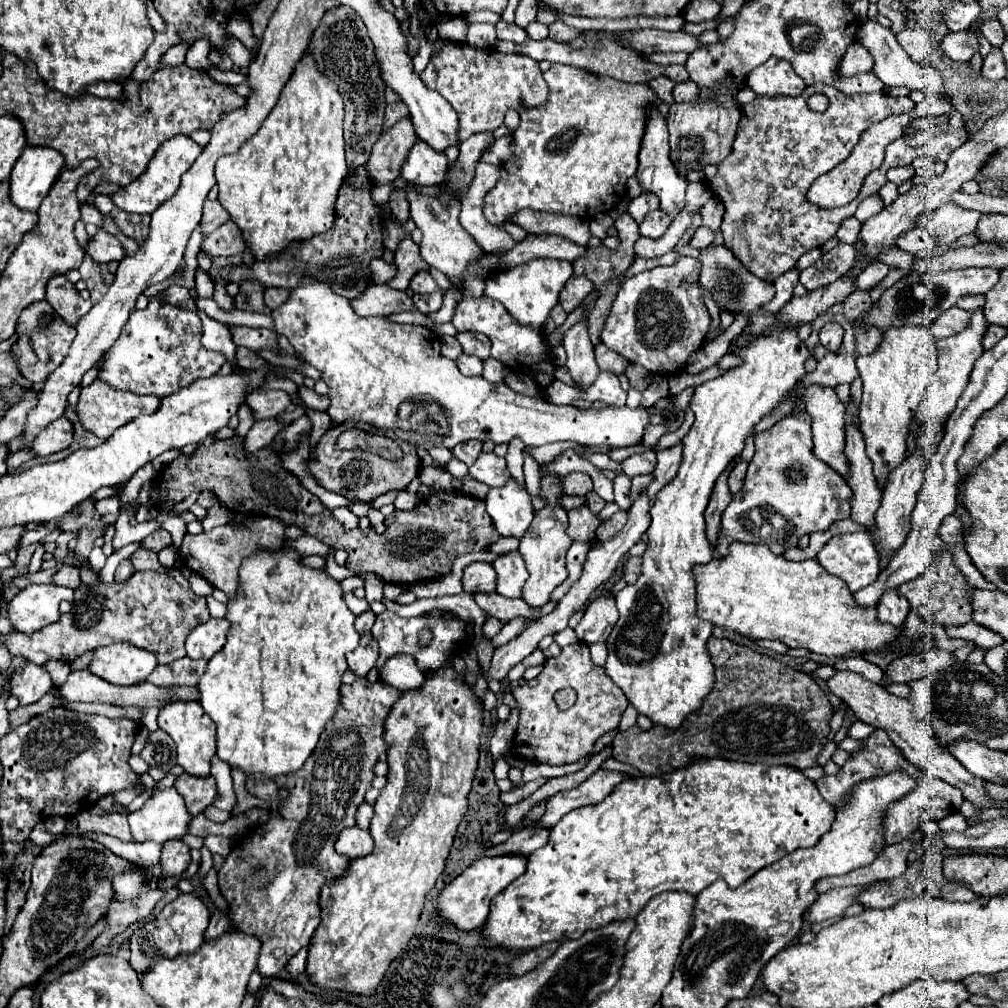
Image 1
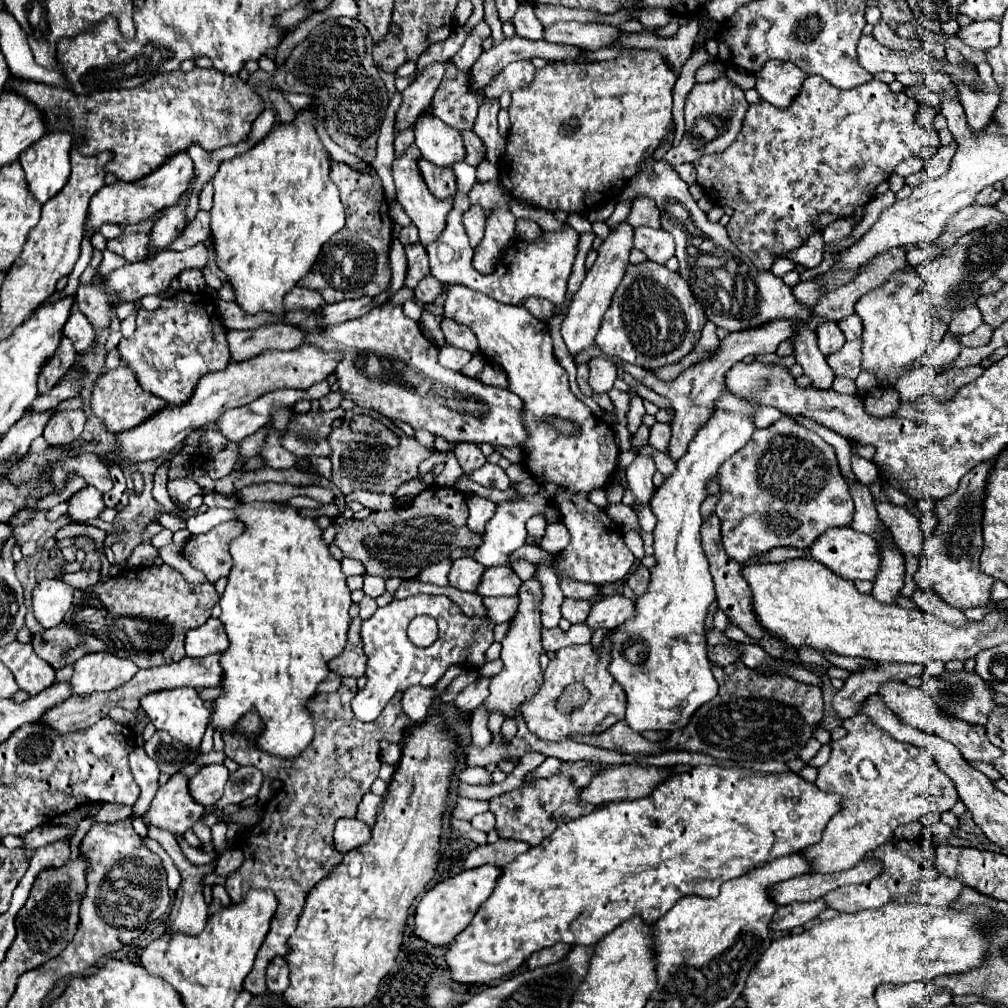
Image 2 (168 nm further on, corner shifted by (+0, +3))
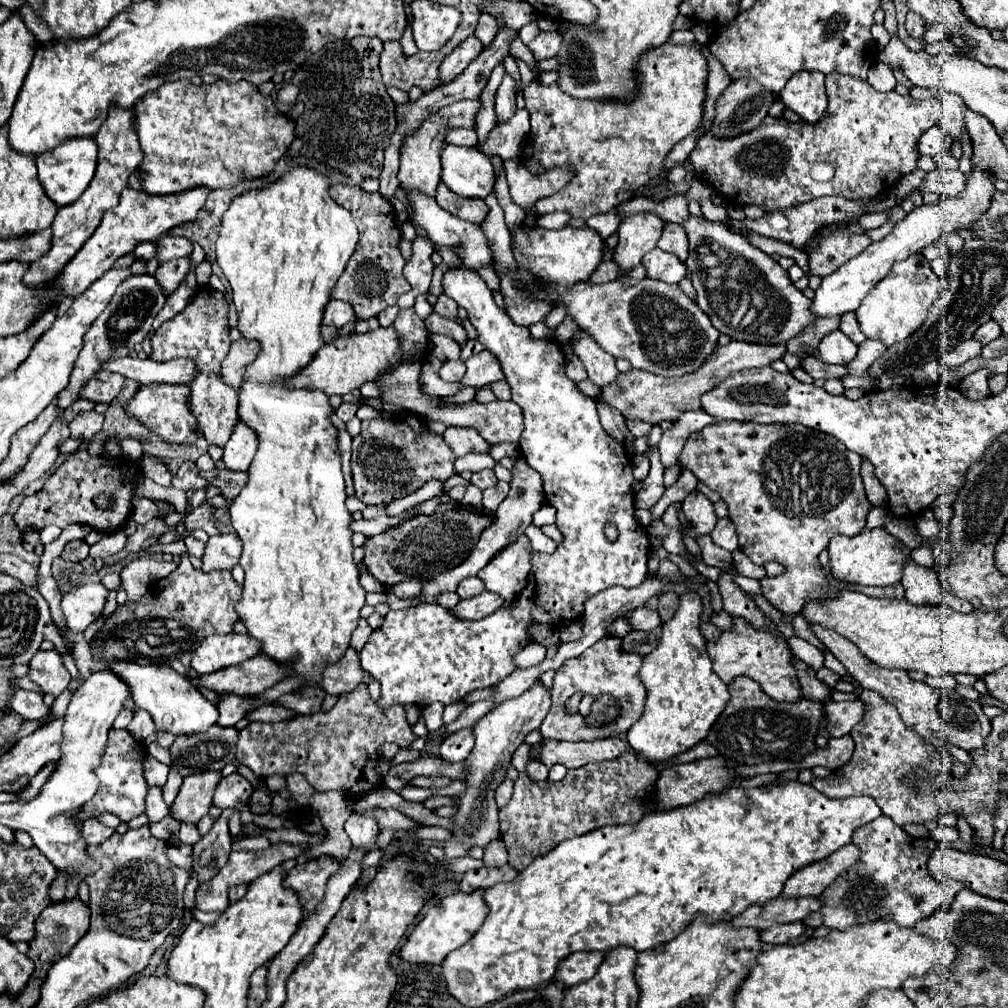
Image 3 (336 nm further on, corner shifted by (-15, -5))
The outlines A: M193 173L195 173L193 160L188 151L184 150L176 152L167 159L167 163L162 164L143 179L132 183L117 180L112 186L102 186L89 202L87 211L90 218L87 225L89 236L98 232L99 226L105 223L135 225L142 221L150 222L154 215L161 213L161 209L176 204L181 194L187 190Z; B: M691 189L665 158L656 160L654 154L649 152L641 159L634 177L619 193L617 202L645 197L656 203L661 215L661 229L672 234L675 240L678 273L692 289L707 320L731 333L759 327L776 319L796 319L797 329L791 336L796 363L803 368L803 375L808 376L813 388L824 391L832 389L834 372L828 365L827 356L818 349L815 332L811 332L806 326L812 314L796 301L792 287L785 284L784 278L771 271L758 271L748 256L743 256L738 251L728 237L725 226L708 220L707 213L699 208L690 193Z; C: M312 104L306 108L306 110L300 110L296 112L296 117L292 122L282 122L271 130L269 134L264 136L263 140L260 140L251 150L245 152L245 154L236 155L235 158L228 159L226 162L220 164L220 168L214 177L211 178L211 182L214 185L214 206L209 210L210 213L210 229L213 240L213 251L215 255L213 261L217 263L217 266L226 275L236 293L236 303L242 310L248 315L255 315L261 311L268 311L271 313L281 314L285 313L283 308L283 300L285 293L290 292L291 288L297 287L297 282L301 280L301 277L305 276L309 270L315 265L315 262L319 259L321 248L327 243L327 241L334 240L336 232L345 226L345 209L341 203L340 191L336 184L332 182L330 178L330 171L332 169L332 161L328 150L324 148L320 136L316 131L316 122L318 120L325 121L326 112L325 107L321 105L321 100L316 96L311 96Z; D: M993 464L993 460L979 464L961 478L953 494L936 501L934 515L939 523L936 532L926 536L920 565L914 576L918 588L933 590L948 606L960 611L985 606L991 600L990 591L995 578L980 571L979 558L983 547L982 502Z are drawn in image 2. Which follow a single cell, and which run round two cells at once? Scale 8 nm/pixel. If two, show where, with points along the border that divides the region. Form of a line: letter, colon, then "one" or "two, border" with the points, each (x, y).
A: one
B: one
C: one
D: one

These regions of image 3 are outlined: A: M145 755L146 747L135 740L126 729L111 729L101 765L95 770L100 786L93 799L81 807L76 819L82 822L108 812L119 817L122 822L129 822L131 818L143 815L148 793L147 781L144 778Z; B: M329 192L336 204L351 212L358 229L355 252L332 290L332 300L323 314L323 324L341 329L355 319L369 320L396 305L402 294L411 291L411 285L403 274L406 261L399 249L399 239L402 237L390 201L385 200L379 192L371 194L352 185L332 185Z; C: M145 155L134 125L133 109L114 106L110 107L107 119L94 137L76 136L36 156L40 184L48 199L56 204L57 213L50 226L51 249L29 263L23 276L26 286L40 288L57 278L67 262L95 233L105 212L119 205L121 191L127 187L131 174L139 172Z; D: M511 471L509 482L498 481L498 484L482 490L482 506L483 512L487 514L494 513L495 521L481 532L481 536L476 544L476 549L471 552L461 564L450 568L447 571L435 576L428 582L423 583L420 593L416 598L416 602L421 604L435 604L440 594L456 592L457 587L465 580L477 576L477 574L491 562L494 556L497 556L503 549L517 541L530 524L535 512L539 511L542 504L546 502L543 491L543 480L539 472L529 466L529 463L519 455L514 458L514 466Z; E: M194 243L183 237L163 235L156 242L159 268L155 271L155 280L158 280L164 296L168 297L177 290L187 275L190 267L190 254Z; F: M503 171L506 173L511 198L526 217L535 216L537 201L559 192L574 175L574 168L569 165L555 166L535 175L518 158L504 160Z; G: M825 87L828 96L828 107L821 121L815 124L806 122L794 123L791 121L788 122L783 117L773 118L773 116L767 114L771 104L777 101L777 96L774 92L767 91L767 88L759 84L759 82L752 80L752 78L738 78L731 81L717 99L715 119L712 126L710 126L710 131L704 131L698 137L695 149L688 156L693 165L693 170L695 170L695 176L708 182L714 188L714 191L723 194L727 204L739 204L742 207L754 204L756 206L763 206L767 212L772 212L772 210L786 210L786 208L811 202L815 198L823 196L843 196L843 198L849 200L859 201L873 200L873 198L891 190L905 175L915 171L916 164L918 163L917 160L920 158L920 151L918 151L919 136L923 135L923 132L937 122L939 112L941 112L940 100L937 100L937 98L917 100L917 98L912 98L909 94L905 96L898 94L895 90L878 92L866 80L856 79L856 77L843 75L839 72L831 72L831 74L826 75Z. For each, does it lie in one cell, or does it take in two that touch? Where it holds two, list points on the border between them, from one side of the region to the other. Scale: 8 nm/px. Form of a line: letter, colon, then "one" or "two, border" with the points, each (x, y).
A: one
B: two, border (332, 299), (346, 301), (351, 306), (356, 318)
C: two, border (94, 136), (97, 146), (97, 162), (94, 174), (81, 195), (73, 202), (57, 207)
D: two, border (508, 483), (506, 495), (498, 504), (494, 513)
E: two, border (189, 256), (178, 257), (160, 263)
F: one
G: two, border (767, 114), (756, 127), (731, 138), (722, 138), (709, 131)

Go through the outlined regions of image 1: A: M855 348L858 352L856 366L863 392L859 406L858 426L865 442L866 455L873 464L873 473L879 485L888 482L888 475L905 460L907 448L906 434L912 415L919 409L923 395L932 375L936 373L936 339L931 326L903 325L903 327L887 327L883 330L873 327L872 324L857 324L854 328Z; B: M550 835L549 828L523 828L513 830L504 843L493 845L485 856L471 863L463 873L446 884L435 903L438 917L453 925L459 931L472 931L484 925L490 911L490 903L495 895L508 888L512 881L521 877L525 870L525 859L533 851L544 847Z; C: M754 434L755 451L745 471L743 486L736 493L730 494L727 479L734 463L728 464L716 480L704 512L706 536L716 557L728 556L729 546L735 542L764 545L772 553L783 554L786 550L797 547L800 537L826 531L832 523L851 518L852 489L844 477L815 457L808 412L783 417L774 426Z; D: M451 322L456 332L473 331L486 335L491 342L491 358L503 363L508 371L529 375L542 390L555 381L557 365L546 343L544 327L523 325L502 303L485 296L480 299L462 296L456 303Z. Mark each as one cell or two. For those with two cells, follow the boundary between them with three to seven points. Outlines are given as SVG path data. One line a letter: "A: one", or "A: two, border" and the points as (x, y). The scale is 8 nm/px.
A: two, border (881, 330), (880, 340), (875, 348), (871, 352), (859, 356)
B: two, border (485, 856), (520, 854), (525, 857)
C: two, border (732, 494), (729, 502), (721, 512), (720, 528), (714, 548)
D: one

